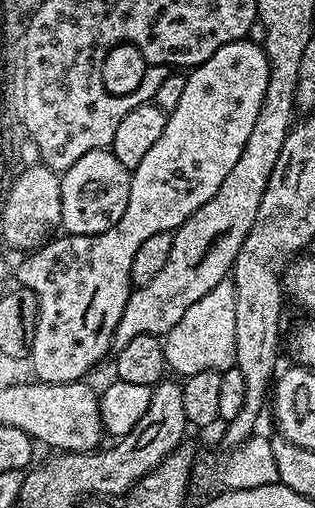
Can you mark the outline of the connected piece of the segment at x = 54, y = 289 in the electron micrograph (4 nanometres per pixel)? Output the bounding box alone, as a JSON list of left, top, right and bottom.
[17,37,269,382]

